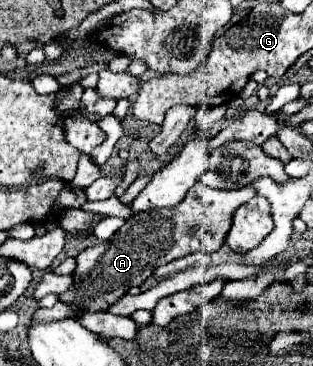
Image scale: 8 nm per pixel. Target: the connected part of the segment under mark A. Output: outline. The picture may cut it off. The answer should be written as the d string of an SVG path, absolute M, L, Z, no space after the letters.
M196 181L180 205L136 213L108 241L84 249L76 257L76 267L72 271L74 281L70 289L60 293L58 299L66 305L78 307L76 313L70 313L72 319L80 317L84 311L108 311L110 305L124 297L130 287L140 287L146 279L150 279L156 267L194 251L218 251L226 241L228 229L232 227L234 211L252 197L256 197L256 189L252 185L236 191L222 191L210 189Z

